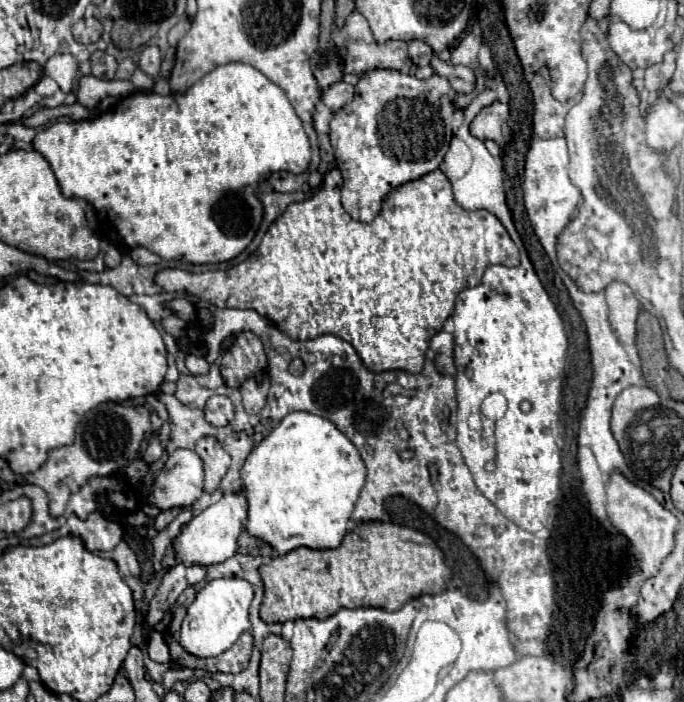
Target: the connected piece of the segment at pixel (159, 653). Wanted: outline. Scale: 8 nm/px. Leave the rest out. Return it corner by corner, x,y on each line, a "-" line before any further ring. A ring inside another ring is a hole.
151,632
147,652
149,652
149,658
155,662
169,662
169,648
159,632

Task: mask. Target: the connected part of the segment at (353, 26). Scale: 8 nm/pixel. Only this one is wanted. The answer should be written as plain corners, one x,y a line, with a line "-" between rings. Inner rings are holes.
351,12
347,16
343,28
335,26
333,40
335,40
337,48
339,48
341,58
343,58
343,72
363,74
363,72
373,70
373,68
393,68
393,70
399,70
399,72
411,72
413,70
413,62
407,56
407,42
403,42
403,40
387,40
385,44
377,44
373,34
371,34
369,22
359,12

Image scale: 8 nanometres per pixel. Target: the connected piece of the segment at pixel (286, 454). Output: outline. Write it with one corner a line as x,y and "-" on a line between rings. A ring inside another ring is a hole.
291,412
261,444
253,448
241,468
243,492
249,502
247,532
271,544
271,548
281,556
299,546
317,550
337,548
347,532
355,527
351,515
365,484
365,476
367,468
359,450
331,420
311,412

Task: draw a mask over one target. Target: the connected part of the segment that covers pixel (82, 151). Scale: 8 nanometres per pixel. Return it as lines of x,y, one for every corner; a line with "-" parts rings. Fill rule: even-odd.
229,62
229,64
217,66
215,70
205,74
201,80
197,80
185,94
171,92
167,96
161,96
161,94
151,94
151,92
135,92
135,94
121,98
121,102
117,106
113,106
107,112
101,112
99,116
95,116
91,120
55,122
49,128
37,132
37,136
33,140
33,148
39,150
45,156
45,160
51,164
51,168
57,176
57,182
61,186
61,192
65,196
85,198
87,202
91,202
95,206
97,214
101,214
99,226
101,226
105,238
125,242
129,248
143,246
143,248
155,252
157,256
161,256
163,260
181,260
181,262
191,262
191,264
217,264
217,262
227,262
227,260
239,256
251,244
251,240
257,234
261,220
263,220
263,204
257,198
261,180
265,180
271,172
277,172
277,170
301,174
309,168
309,160
311,160
309,138
303,130
299,116
295,114
295,108
291,106
287,94
277,84
273,84
265,74
261,74
257,68
253,68
251,64
243,64
243,62

